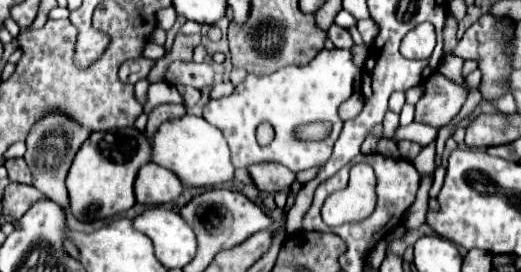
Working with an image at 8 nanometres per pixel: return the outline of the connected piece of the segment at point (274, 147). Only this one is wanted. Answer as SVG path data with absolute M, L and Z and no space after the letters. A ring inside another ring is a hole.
M324 48L312 62L304 66L286 66L270 76L248 74L244 82L234 86L234 92L230 96L210 100L204 106L204 118L210 124L218 126L226 136L232 152L232 164L236 168L246 168L256 162L280 162L292 172L322 166L330 158L332 146L344 126L342 118L338 116L338 108L352 96L352 80L356 74L358 68L352 62L350 50ZM256 118L270 122L276 132L274 140L262 148L262 154L258 154L256 144ZM310 122L332 122L332 134L318 142L296 140L292 136L294 126Z

